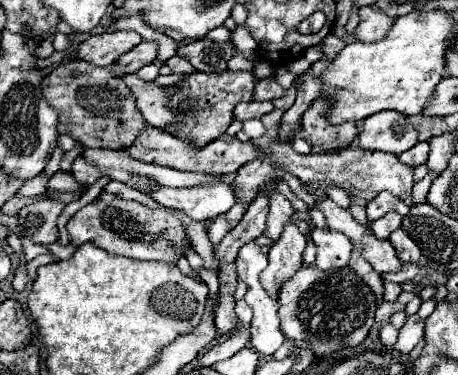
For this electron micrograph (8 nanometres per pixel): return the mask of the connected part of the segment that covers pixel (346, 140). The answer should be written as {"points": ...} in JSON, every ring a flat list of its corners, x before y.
{"points":[[325,97,315,99,313,107,305,111,303,115,303,133,301,137,319,151,333,151,333,149,345,149,351,147,357,137,357,125,343,123,343,125,331,125,325,117,329,109,329,101]]}

